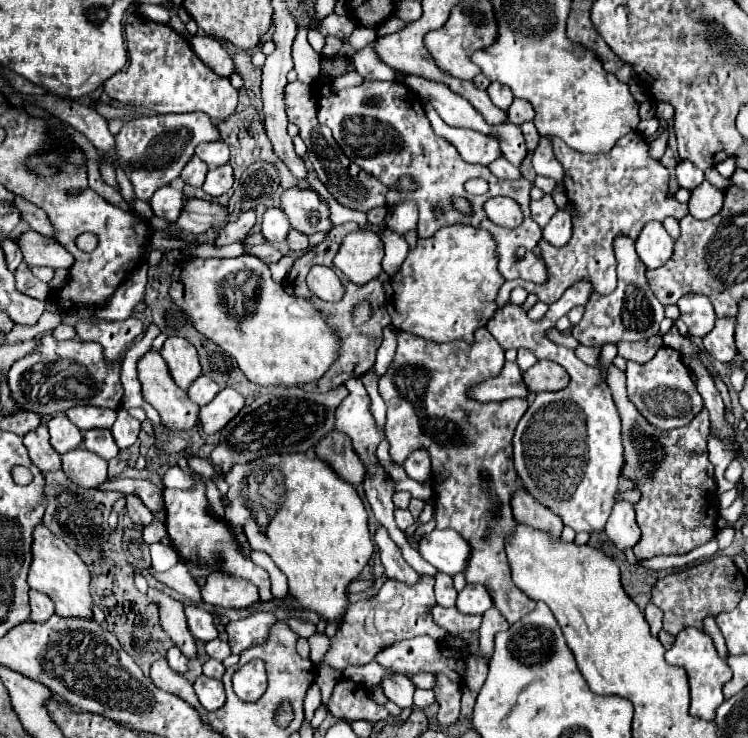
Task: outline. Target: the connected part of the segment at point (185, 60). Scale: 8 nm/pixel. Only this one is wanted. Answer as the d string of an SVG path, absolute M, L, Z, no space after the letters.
M128 13L124 37L128 65L104 83L104 91L110 99L134 107L146 107L152 113L202 111L212 121L224 121L234 113L238 91L232 87L230 79L216 75L206 63L202 63L190 43L172 27L148 21L138 13Z

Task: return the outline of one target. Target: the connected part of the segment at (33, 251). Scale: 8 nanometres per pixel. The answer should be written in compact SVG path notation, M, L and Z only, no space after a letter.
M26 231L16 237L16 241L28 265L44 265L52 269L70 269L70 265L74 265L74 257L52 237L44 237L36 231Z

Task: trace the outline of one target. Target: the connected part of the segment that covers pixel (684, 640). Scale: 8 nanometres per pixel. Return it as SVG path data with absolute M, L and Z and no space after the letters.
M694 627L682 629L682 633L676 635L676 641L674 641L672 649L668 649L664 657L666 657L668 663L680 665L688 673L690 697L692 697L692 701L690 701L690 715L702 717L706 721L714 719L718 705L722 705L722 701L724 701L722 685L732 679L732 671L730 671L730 667L724 661L720 661L710 635L706 635L704 631L698 631Z

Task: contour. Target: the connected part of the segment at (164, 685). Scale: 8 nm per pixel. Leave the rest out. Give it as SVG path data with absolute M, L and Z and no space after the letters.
M158 659L152 663L150 667L150 679L152 683L162 689L162 691L168 691L168 693L174 693L176 697L182 697L182 701L186 701L188 705L192 705L194 709L198 709L198 713L202 715L202 719L206 721L206 709L202 709L200 701L196 699L196 693L192 689L192 683L184 677L180 677L178 673L174 673L168 663L164 659Z

